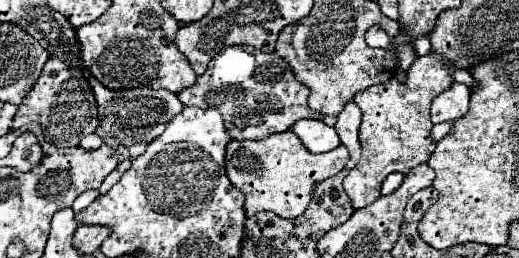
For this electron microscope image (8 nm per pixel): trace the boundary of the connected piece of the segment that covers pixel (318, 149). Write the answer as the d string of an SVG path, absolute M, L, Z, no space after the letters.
M297 120L291 126L291 132L299 136L303 146L311 154L323 154L323 152L329 152L341 144L335 128L327 126L321 120Z

